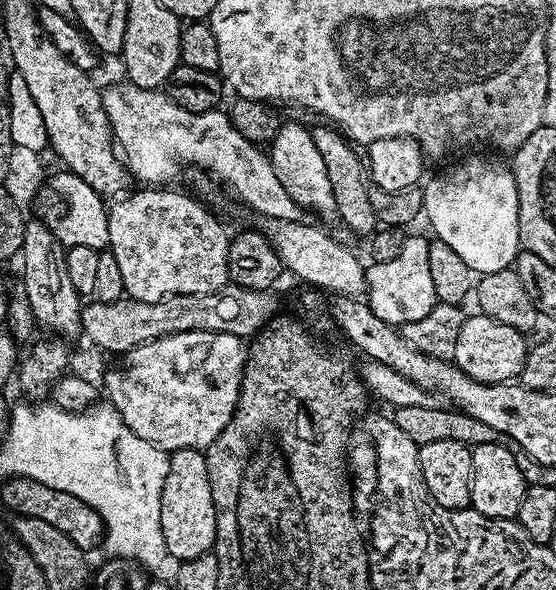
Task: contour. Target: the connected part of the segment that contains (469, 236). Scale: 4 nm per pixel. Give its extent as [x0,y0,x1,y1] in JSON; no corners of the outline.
[421,157,521,275]

